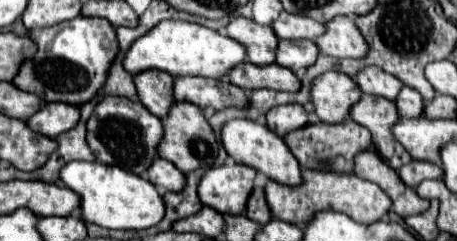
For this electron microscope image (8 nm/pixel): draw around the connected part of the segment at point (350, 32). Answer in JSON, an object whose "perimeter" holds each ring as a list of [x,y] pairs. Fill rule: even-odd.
{"perimeter":[[[334,17],[326,23],[326,33],[316,39],[320,53],[330,57],[362,57],[366,41],[350,17]]]}

